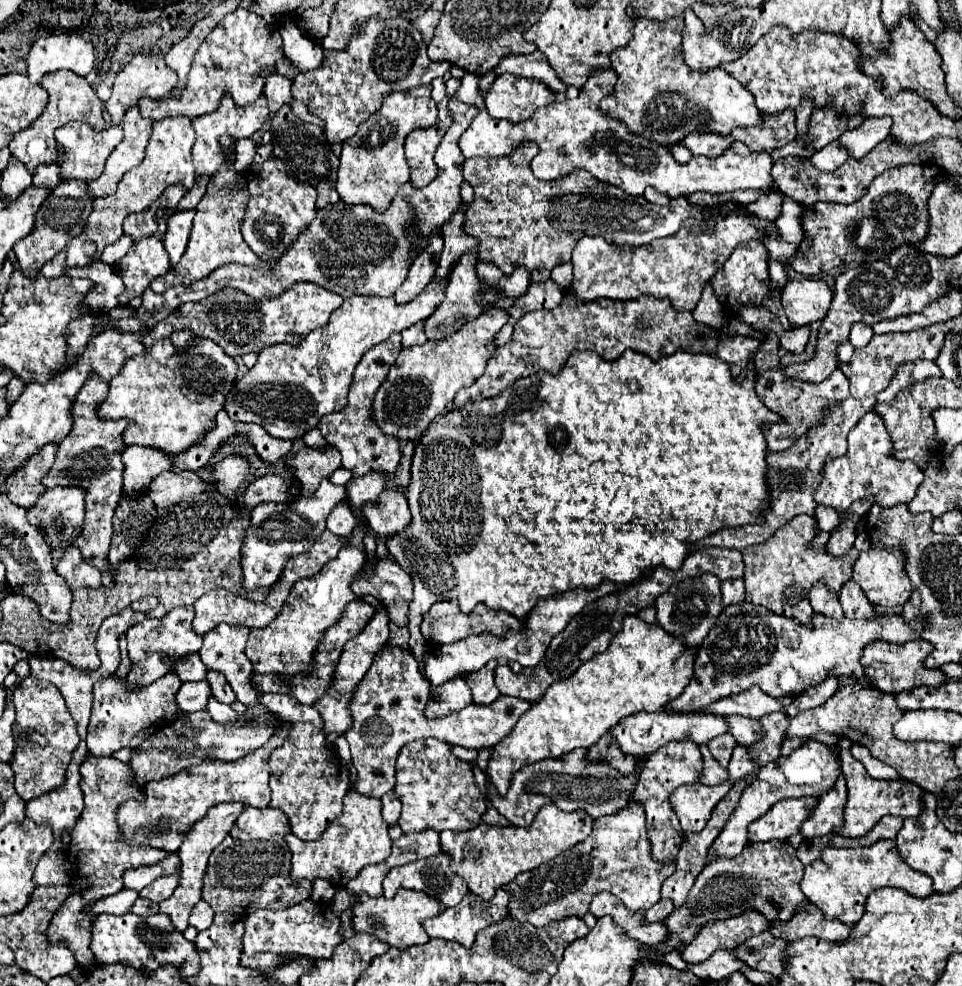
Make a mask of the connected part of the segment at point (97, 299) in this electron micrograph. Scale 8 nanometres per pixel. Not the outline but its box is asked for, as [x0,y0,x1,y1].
[67,260,123,312]

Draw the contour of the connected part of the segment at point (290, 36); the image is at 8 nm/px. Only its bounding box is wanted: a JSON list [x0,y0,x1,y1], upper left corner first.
[281,24,323,72]

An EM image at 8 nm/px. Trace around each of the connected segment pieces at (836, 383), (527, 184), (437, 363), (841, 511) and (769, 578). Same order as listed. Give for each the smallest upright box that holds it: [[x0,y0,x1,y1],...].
[[755,366,849,452],[463,142,745,276],[371,308,509,440],[815,412,923,532],[743,516,859,624]]

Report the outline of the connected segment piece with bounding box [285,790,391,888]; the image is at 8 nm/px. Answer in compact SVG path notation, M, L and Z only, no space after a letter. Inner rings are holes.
M355 790L347 792L343 798L343 814L331 822L325 834L313 842L299 840L297 836L289 834L285 838L289 850L293 852L291 862L291 878L293 880L315 880L325 878L335 888L345 888L345 884L359 874L361 868L369 864L379 864L389 858L391 854L391 838L387 834L387 822L381 818L381 800L371 796L357 794Z

